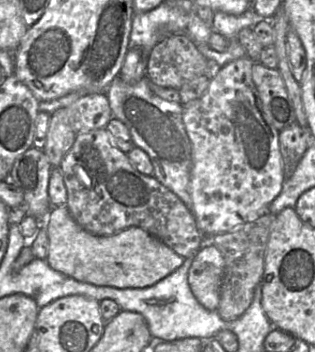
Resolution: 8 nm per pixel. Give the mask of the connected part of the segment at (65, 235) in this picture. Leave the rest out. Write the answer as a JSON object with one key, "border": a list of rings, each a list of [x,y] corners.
{"border":[[[53,206],[47,225],[48,253],[46,262],[49,266],[77,281],[96,286],[108,286],[120,289],[150,287],[162,280],[183,263],[185,258],[178,255],[161,240],[140,227],[131,226],[111,236],[96,236],[80,227],[71,216],[67,206]]]}

